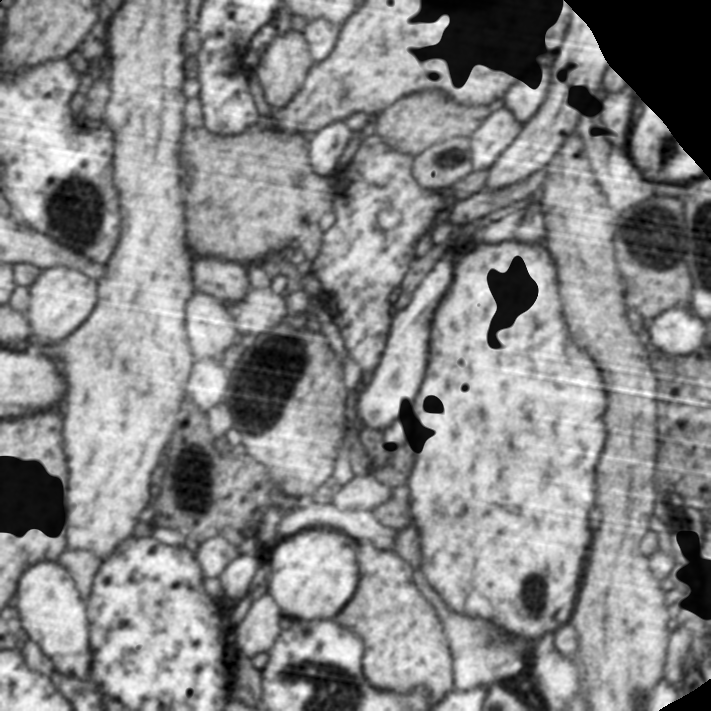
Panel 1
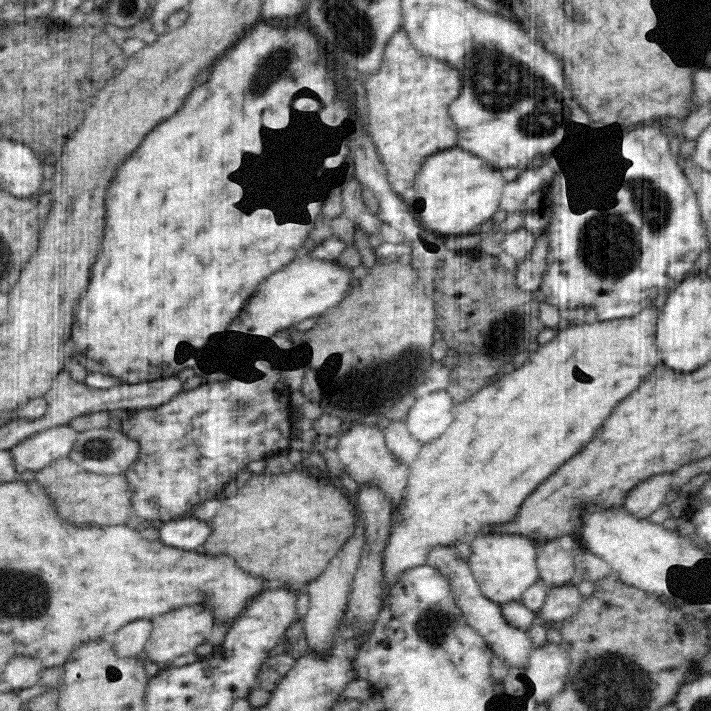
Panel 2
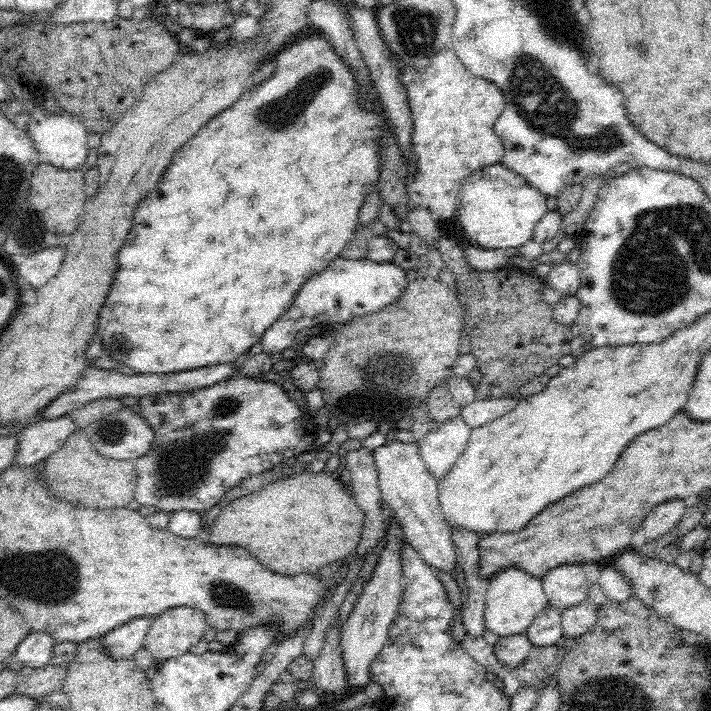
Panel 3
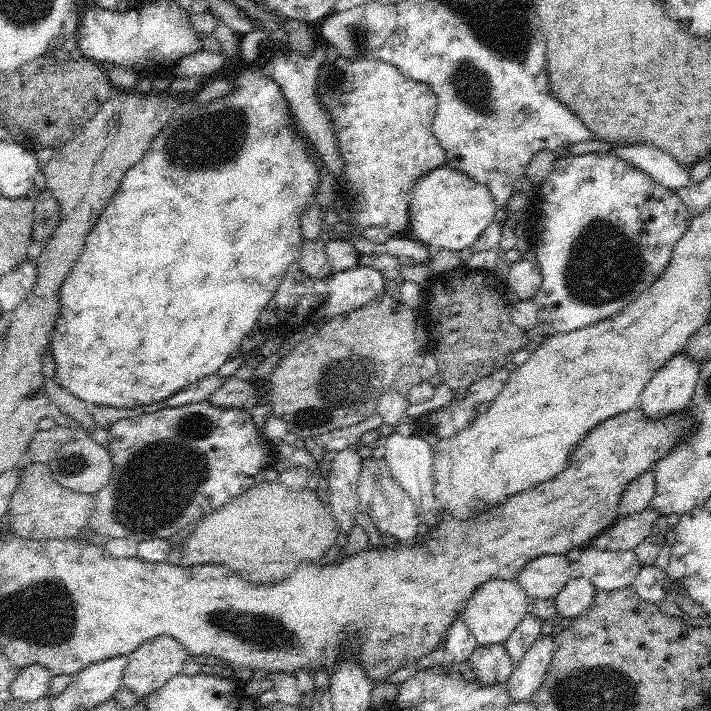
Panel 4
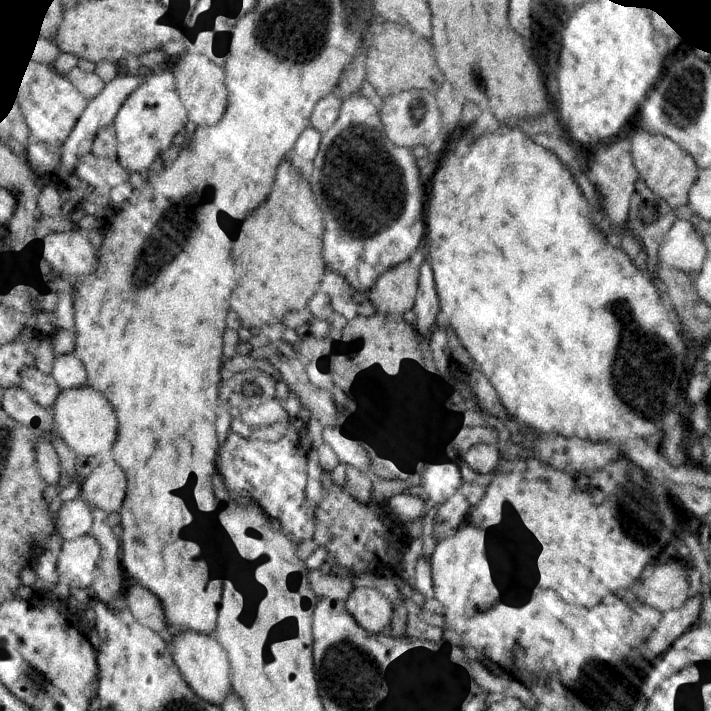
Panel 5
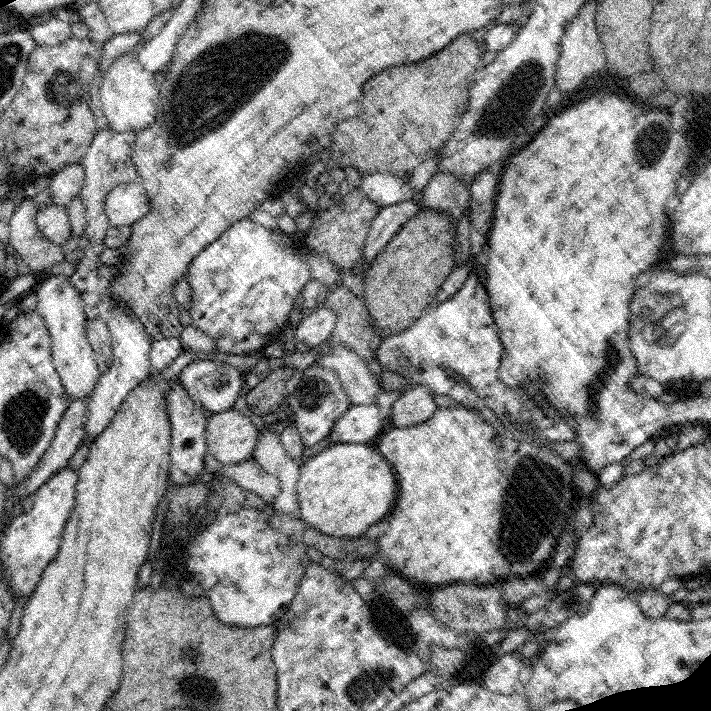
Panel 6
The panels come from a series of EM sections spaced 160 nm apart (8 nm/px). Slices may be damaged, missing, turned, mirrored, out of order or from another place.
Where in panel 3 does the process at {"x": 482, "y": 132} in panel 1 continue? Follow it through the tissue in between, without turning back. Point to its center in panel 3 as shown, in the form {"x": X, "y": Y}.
{"x": 44, "y": 438}

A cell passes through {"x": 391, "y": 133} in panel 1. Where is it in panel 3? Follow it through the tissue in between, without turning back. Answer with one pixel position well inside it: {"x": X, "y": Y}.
{"x": 77, "y": 473}

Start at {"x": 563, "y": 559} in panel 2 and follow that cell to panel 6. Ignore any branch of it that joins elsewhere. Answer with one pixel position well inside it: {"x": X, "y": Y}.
{"x": 126, "y": 202}

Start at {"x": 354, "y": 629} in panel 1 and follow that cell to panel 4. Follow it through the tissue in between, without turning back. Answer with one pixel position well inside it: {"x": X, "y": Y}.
{"x": 384, "y": 122}

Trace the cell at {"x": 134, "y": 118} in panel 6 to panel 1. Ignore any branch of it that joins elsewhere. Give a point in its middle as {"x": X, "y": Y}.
{"x": 61, "y": 300}

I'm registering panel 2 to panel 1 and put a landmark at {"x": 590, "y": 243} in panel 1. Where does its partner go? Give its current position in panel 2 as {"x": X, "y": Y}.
{"x": 40, "y": 302}

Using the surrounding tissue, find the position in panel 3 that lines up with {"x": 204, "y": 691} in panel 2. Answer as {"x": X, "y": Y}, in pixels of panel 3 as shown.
{"x": 207, "y": 685}

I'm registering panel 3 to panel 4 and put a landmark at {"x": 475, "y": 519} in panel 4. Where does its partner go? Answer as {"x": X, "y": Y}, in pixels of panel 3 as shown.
{"x": 498, "y": 519}

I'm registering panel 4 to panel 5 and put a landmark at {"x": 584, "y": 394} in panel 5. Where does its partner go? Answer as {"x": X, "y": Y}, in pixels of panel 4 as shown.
{"x": 241, "y": 191}

